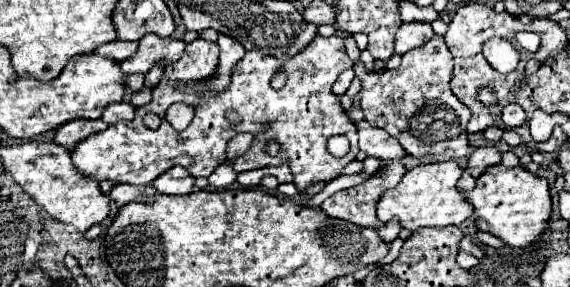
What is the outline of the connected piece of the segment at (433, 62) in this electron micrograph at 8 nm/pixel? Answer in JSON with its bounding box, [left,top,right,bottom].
[354,35,470,159]

